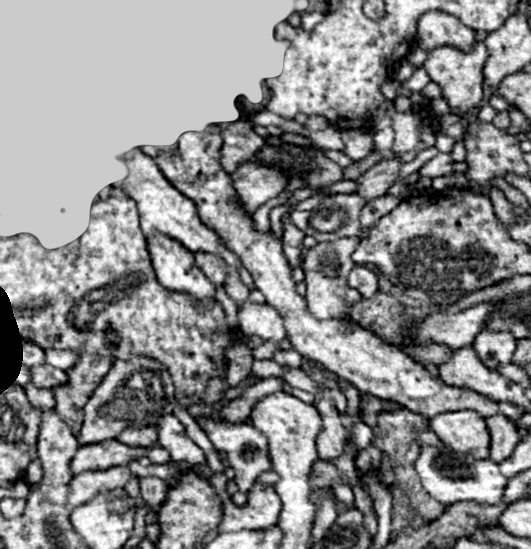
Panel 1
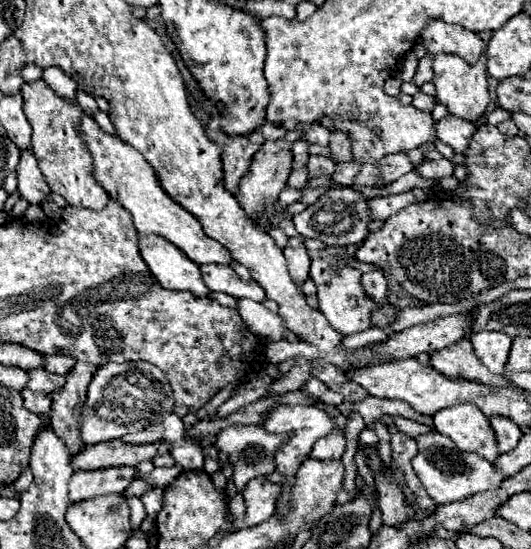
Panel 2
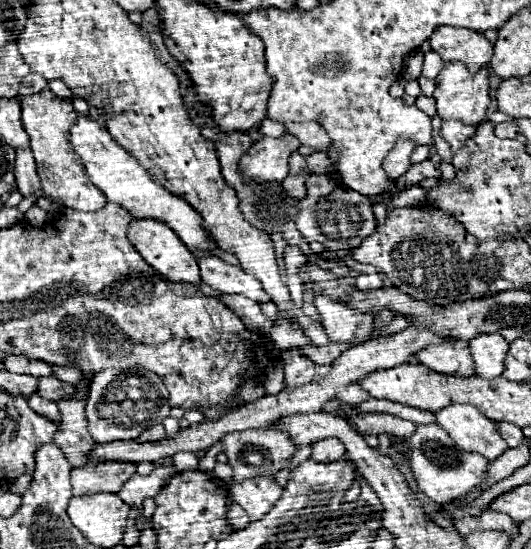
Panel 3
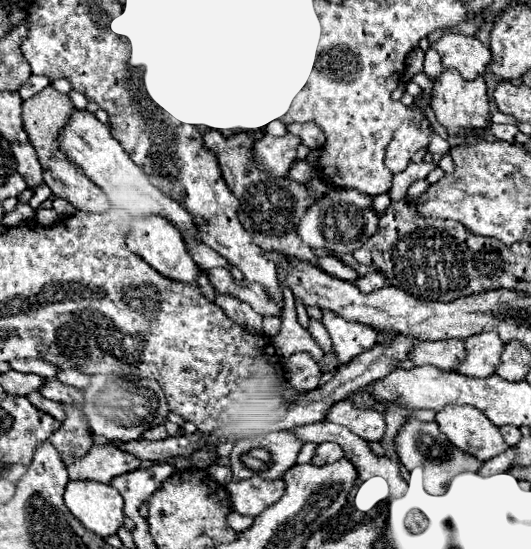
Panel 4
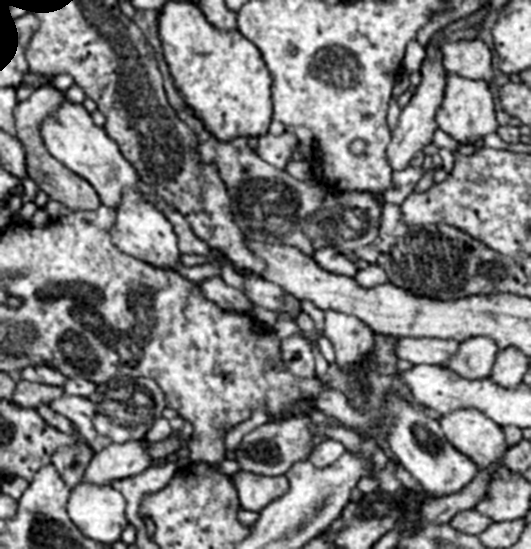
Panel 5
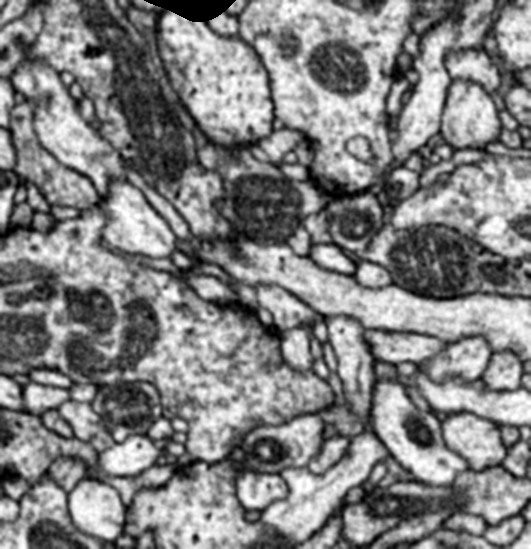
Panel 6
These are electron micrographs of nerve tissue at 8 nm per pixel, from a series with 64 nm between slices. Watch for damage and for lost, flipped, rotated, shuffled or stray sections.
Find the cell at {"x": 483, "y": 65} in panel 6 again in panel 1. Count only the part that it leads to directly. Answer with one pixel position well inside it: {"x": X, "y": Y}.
{"x": 434, "y": 28}

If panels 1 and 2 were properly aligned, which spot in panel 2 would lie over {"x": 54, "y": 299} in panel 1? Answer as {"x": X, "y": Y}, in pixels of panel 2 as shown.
{"x": 44, "y": 297}

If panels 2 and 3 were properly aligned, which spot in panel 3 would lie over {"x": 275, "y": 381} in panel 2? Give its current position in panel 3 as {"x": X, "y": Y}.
{"x": 271, "y": 383}

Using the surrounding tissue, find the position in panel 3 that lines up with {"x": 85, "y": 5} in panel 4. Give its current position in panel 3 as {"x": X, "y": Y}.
{"x": 86, "y": 5}

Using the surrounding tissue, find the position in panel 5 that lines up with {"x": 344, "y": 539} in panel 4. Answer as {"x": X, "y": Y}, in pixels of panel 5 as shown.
{"x": 346, "y": 539}

